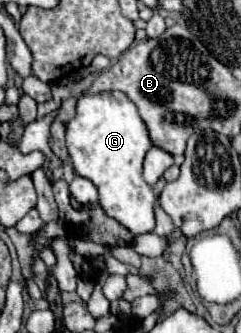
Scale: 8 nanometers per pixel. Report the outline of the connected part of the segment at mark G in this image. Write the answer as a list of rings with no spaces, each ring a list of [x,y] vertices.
[[[104,91],[100,95],[82,93],[76,101],[76,115],[66,127],[66,147],[76,173],[96,185],[106,215],[120,221],[134,235],[154,229],[152,209],[156,195],[142,179],[142,161],[152,143],[148,143],[148,129],[128,95],[122,91]]]

